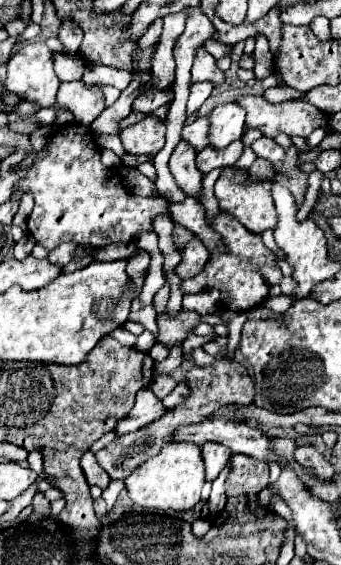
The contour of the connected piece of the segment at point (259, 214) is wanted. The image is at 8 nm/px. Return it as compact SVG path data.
M223 167L221 177L215 183L215 197L219 199L219 207L229 211L241 225L253 233L263 233L265 229L275 227L275 205L271 197L273 185L273 179L251 179L247 169Z

